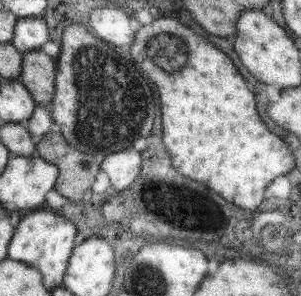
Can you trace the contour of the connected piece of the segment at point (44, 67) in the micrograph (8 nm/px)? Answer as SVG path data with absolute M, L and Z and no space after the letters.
M39 49L22 54L19 82L31 94L35 106L50 108L55 75L55 59L51 56Z

